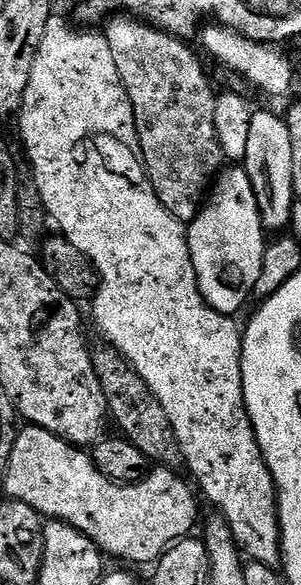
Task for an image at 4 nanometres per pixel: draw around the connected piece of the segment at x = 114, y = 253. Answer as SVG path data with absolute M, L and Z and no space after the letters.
M52 16L45 28L45 36L41 36L41 48L37 48L37 56L33 60L33 72L29 72L29 88L25 88L19 126L23 129L23 146L27 149L30 169L35 175L35 183L41 192L41 200L45 204L50 221L59 225L58 233L67 239L73 248L77 248L95 265L99 273L99 289L95 291L95 322L104 334L106 341L114 346L125 361L149 384L149 390L165 408L165 416L169 416L169 424L173 424L173 432L179 441L186 469L191 469L190 477L194 485L201 491L202 497L216 506L218 513L231 525L235 533L235 543L248 559L266 566L278 567L283 557L283 541L279 531L279 495L275 489L275 481L263 459L261 448L257 444L257 436L253 424L249 420L249 412L245 404L243 377L241 376L241 356L243 355L243 330L235 323L236 319L229 314L217 312L201 296L201 288L197 280L197 272L193 268L193 260L187 243L187 226L178 222L161 204L159 194L151 178L147 175L147 167L143 164L143 156L139 152L139 137L135 127L135 117L129 96L121 84L121 76L117 72L117 64L113 60L113 52L109 52L109 44L102 33L94 34L94 29L79 28L74 30L67 18Z

